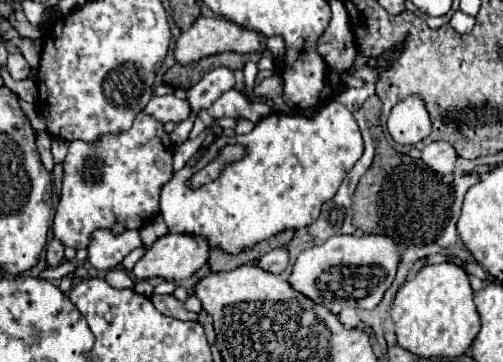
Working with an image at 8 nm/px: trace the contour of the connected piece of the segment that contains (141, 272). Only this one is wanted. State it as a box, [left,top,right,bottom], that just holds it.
[133,233,209,281]

